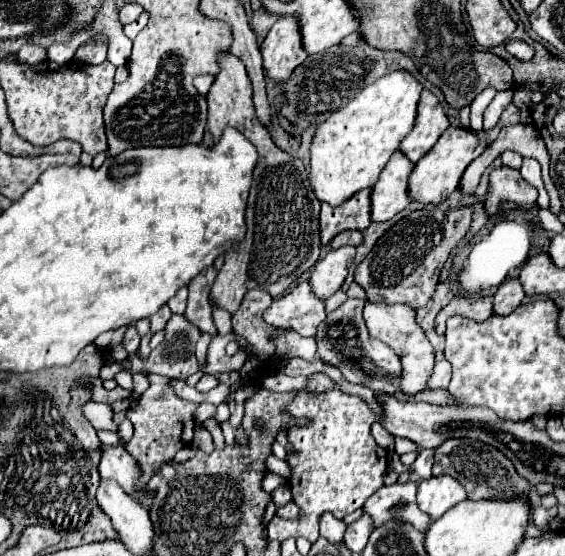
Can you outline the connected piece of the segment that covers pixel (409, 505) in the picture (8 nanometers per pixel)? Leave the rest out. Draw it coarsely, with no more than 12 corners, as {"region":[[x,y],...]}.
{"region":[[413,481],[383,485],[363,513],[381,527],[403,519],[425,531]]}

